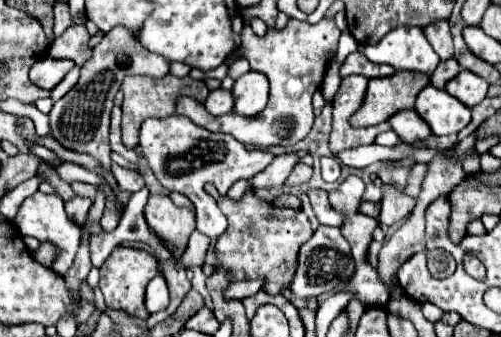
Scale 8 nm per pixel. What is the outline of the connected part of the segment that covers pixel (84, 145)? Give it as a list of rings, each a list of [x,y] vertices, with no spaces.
[[[116,26],[112,32],[104,34],[102,42],[92,50],[92,58],[84,62],[80,68],[80,80],[78,84],[60,98],[50,116],[50,132],[52,138],[56,138],[64,148],[74,152],[86,152],[100,160],[100,164],[110,170],[110,144],[108,144],[108,128],[110,128],[110,110],[112,100],[128,74],[140,74],[140,76],[152,76],[162,78],[170,72],[170,62],[162,56],[156,56],[142,48],[136,40],[136,34]]]

